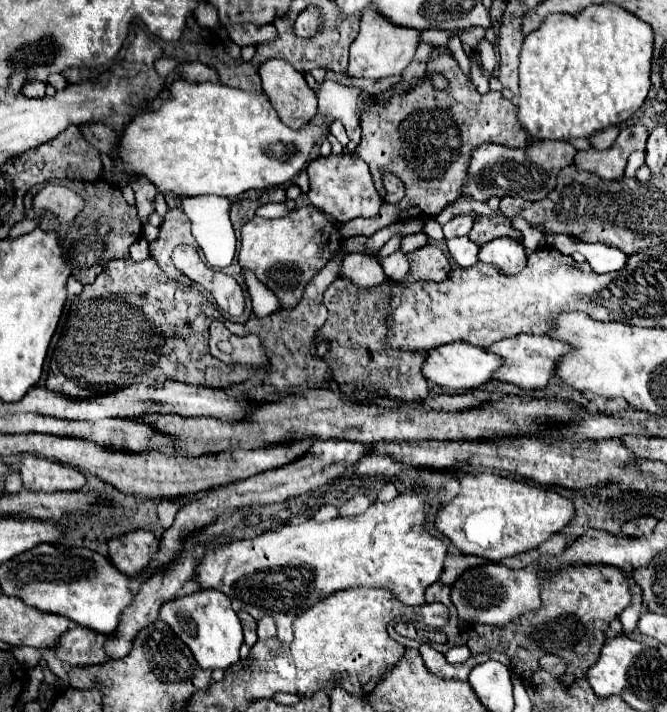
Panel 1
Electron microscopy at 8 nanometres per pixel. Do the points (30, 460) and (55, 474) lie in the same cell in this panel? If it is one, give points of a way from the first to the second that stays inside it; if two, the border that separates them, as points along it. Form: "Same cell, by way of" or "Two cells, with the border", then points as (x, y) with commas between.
Same cell, by way of (40, 471)

